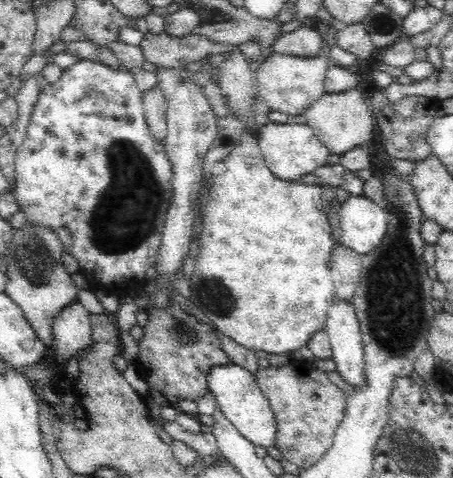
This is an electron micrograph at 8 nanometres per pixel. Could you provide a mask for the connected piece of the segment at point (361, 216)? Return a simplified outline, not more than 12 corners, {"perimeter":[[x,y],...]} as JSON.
{"perimeter":[[363,194],[340,205],[339,242],[361,258],[388,235]]}

